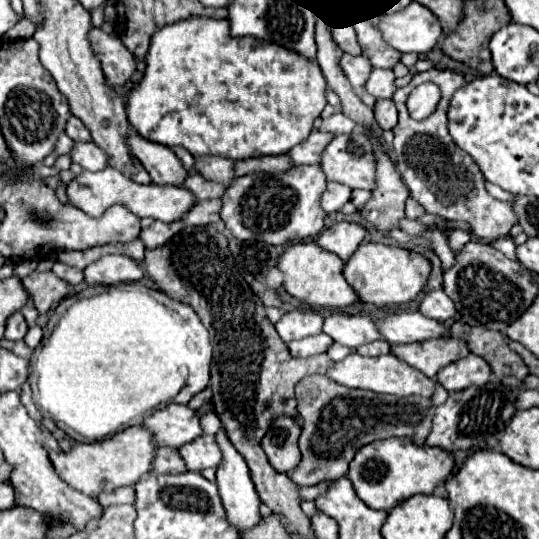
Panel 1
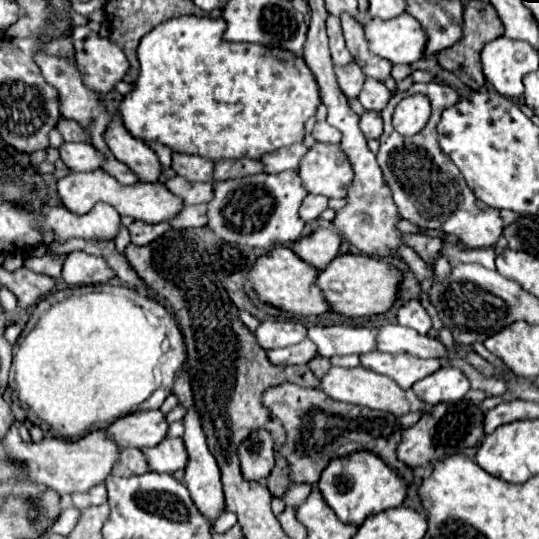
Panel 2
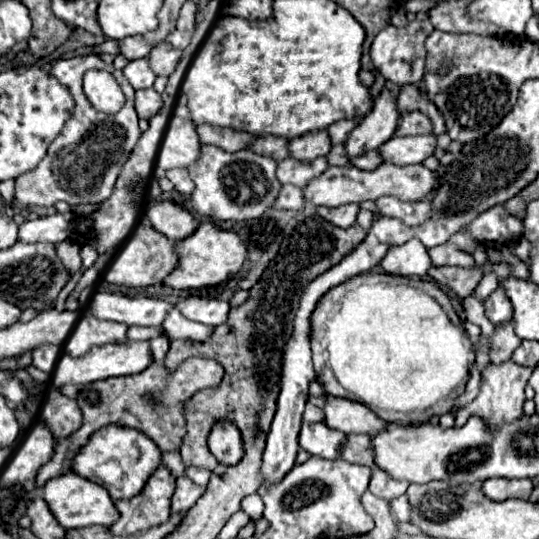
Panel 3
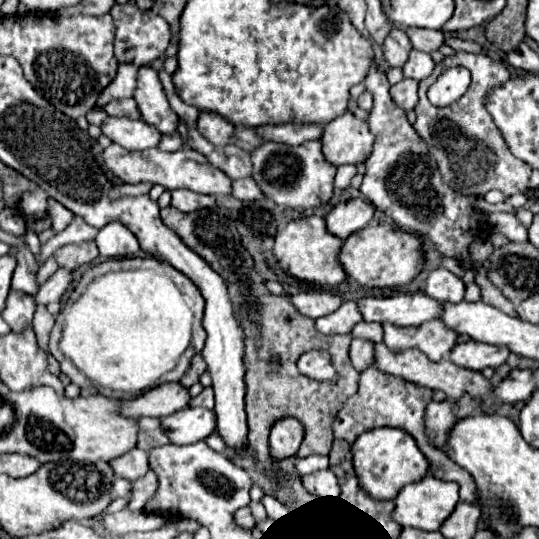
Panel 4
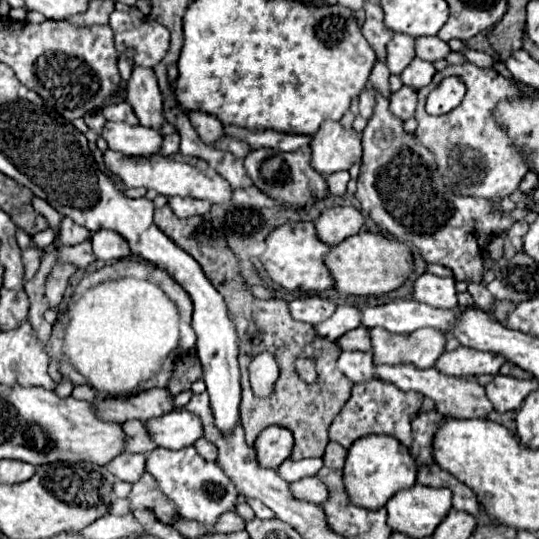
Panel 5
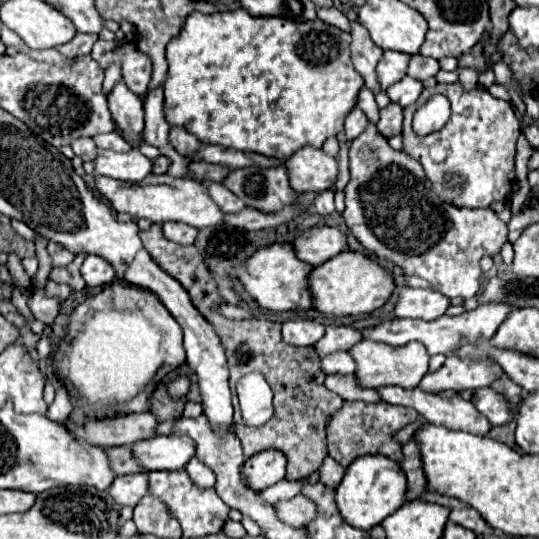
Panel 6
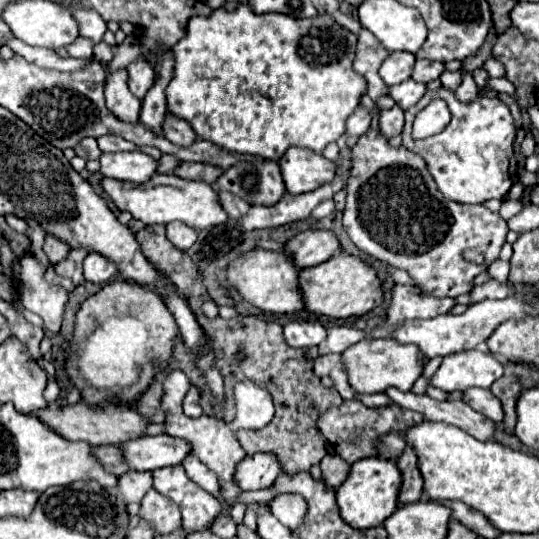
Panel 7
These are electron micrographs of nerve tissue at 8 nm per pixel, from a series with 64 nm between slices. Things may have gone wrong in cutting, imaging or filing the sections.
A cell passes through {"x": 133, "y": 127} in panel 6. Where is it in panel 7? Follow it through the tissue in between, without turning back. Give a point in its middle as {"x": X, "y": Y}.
{"x": 119, "y": 100}

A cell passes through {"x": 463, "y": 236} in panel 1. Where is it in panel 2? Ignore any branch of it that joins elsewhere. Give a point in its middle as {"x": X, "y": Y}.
{"x": 442, "y": 267}

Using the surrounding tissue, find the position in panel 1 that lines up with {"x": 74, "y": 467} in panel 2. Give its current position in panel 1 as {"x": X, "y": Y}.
{"x": 101, "y": 468}

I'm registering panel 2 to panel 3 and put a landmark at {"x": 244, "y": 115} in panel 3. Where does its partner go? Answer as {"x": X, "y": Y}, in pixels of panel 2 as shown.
{"x": 251, "y": 138}

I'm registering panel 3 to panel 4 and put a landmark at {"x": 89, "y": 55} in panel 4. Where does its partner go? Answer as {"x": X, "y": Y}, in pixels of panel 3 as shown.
{"x": 447, "y": 75}

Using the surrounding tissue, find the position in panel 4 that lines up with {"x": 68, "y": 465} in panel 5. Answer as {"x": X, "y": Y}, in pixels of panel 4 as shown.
{"x": 74, "y": 461}

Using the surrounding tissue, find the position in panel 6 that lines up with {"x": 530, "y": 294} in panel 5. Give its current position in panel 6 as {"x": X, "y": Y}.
{"x": 520, "y": 306}

